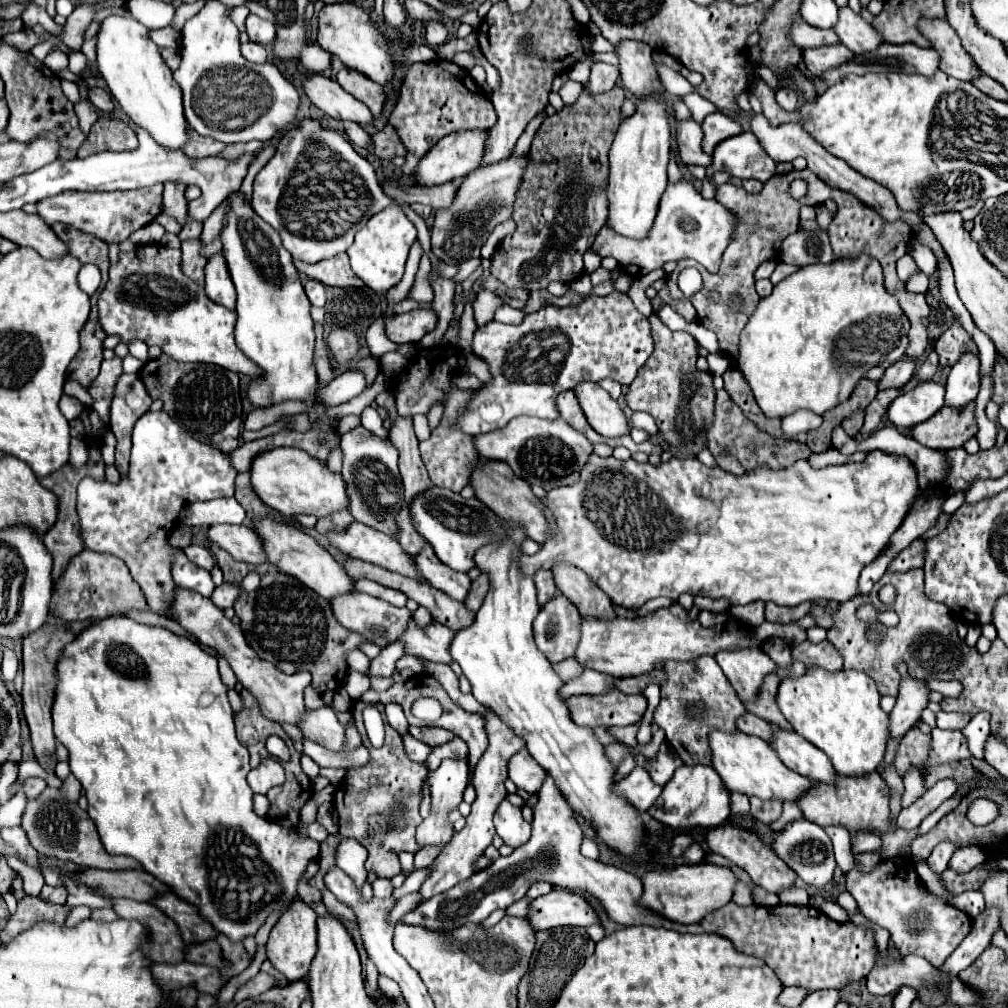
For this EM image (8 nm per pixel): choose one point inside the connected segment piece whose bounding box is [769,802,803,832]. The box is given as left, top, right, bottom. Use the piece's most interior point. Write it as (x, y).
(790, 811)

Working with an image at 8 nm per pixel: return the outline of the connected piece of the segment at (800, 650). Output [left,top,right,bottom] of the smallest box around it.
[791,640,843,672]

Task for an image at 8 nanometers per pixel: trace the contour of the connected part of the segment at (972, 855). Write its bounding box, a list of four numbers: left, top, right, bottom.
[949,846,986,872]

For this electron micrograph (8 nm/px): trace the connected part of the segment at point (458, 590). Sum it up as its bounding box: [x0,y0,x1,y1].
[415,544,471,602]

